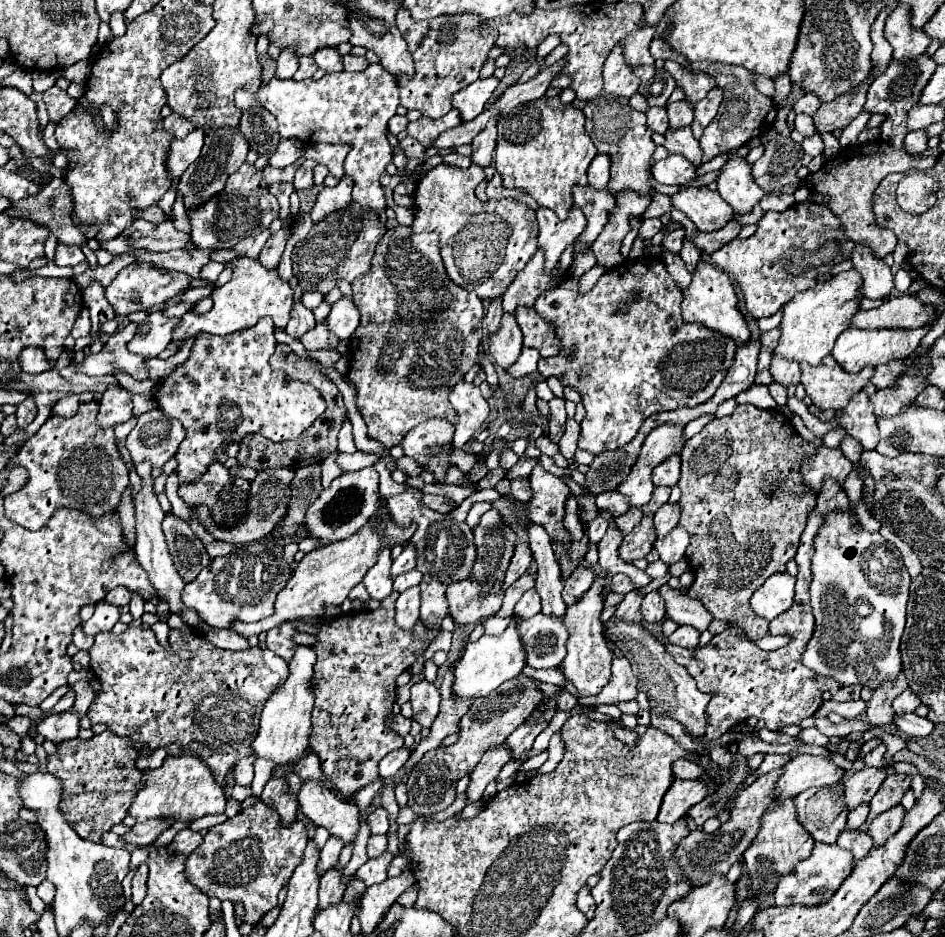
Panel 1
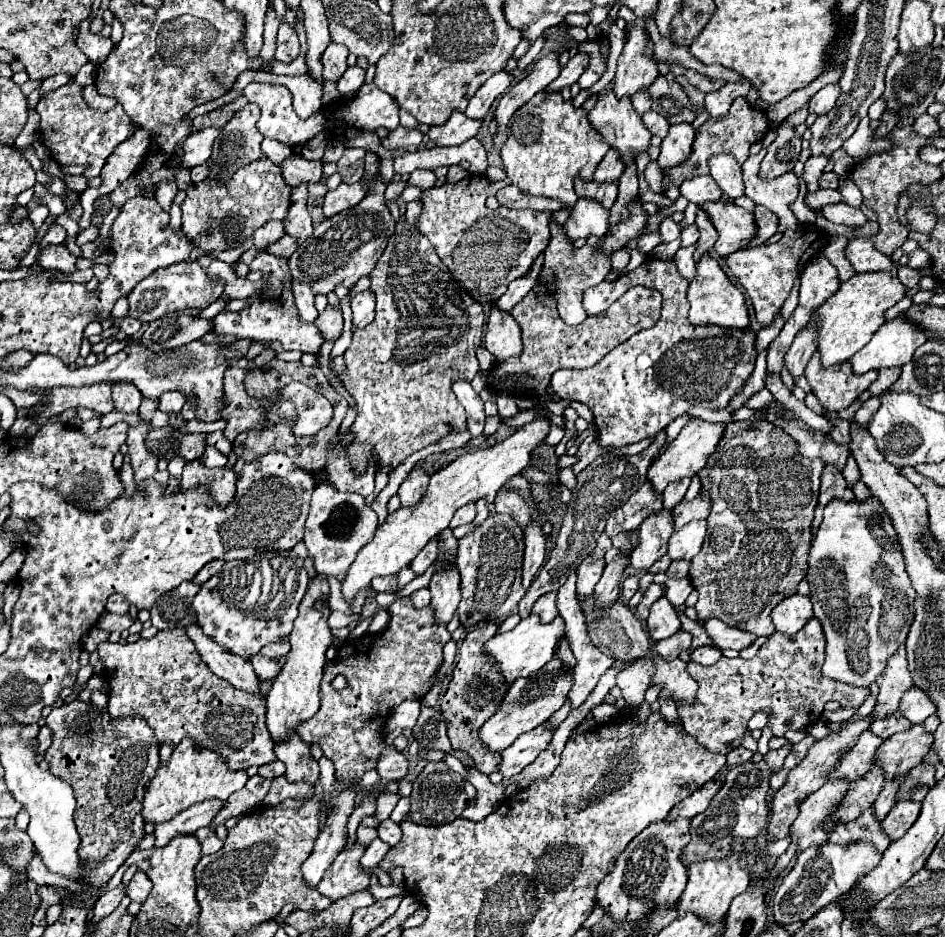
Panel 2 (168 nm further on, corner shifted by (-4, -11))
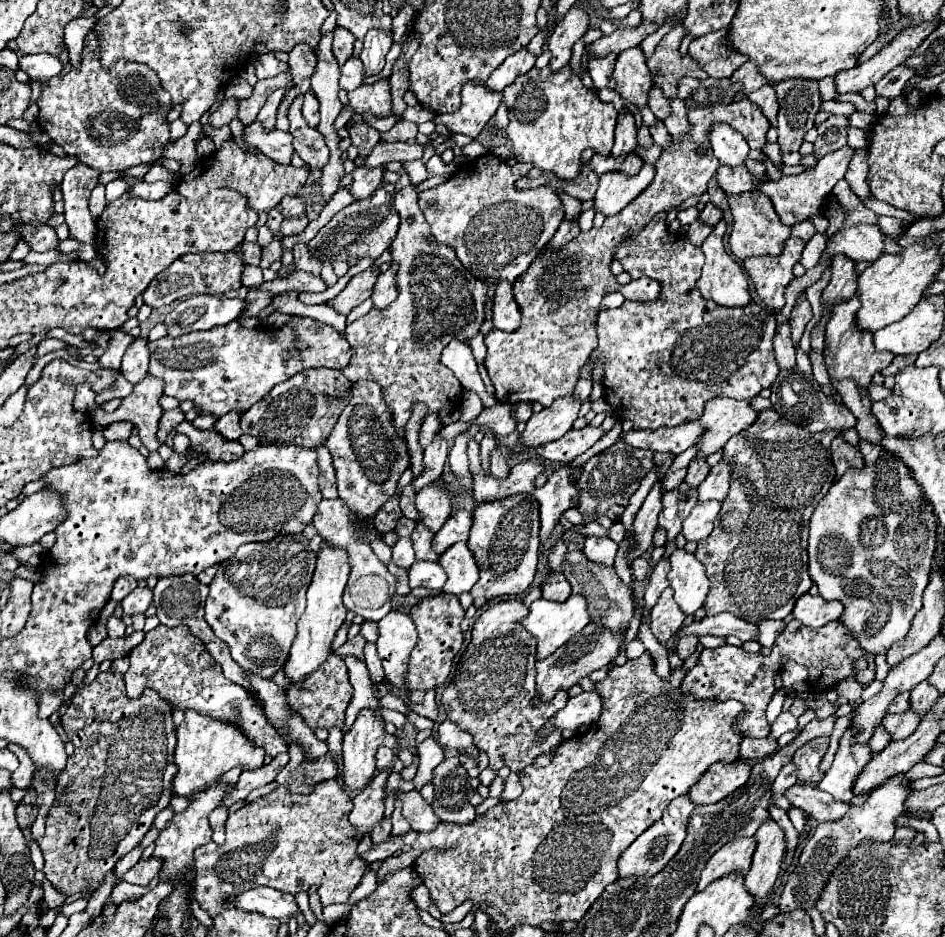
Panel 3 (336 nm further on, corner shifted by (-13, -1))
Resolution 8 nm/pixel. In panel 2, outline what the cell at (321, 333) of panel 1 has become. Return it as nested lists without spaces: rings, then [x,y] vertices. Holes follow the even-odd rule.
[[[328,305],[324,309],[324,313],[320,313],[320,317],[318,317],[318,321],[314,325],[320,329],[324,341],[336,341],[342,335],[342,325],[344,325],[342,313]]]

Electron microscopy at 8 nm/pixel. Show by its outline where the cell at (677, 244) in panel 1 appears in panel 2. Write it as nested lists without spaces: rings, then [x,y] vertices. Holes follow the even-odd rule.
[[[690,225],[690,227],[686,227],[686,229],[682,231],[680,239],[682,239],[682,247],[696,245],[696,241],[698,241],[698,229],[696,229],[696,225]]]

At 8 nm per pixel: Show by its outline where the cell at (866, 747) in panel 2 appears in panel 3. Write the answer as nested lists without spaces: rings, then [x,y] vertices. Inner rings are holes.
[[[907,707],[903,713],[895,713],[895,715],[887,713],[883,717],[883,725],[891,733],[893,739],[909,737],[919,727],[919,721],[921,721],[921,715],[917,711],[913,711],[911,707]]]

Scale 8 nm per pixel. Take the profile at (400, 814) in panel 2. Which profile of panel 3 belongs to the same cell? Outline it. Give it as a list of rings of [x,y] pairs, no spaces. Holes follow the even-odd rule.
[[[431,735],[423,743],[417,745],[417,755],[419,755],[421,763],[419,763],[419,771],[413,781],[415,781],[415,789],[421,791],[423,785],[433,781],[433,769],[445,759],[445,753],[443,753],[441,745],[435,741],[435,737]]]

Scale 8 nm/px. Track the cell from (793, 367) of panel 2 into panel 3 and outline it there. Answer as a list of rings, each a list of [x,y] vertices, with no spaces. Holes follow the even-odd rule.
[[[835,255],[833,263],[831,263],[831,269],[833,269],[833,277],[831,277],[831,283],[827,285],[827,289],[823,291],[823,303],[829,301],[831,305],[833,303],[839,303],[851,295],[855,295],[857,291],[857,269],[855,269],[855,261],[849,259],[847,255]]]

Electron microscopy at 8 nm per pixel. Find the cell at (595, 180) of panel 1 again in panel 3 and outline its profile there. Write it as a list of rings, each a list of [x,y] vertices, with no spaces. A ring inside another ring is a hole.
[[[621,109],[617,117],[617,127],[615,127],[615,145],[611,155],[627,155],[633,153],[637,145],[637,125],[633,113]]]

